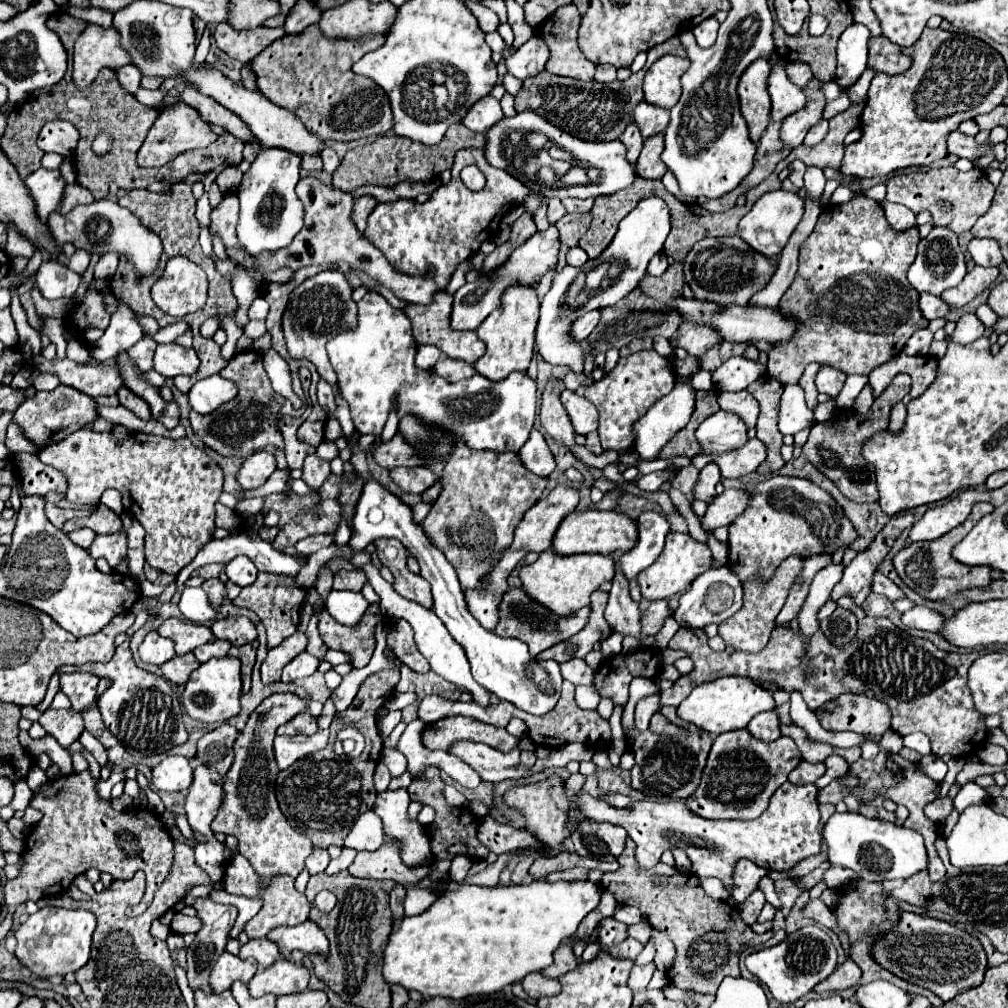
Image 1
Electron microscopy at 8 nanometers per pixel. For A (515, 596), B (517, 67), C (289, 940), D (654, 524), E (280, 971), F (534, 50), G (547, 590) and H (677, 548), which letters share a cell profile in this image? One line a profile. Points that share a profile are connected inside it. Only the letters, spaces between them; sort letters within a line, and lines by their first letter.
A
B F
C
D
E
G
H

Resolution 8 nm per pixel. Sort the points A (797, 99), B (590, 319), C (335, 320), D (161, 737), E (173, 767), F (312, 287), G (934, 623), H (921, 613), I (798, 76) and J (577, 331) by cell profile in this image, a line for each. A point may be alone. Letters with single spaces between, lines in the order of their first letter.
A
B J
C F
D
E
G H
I

